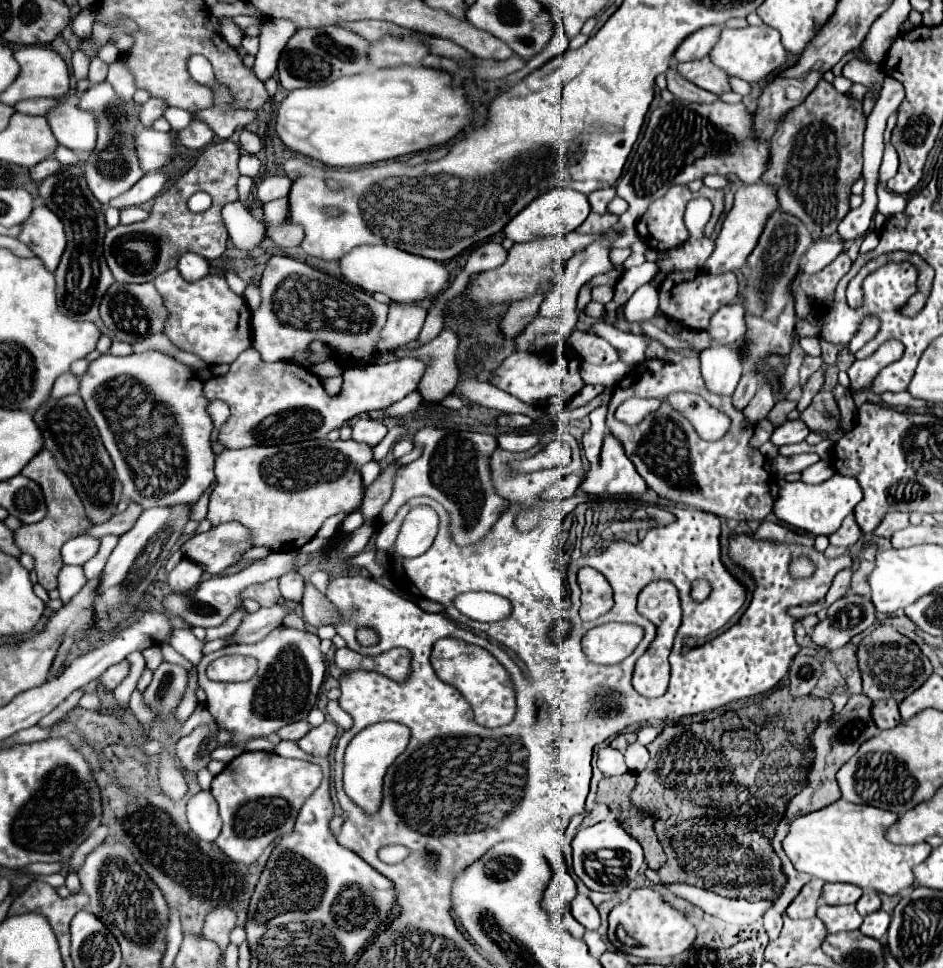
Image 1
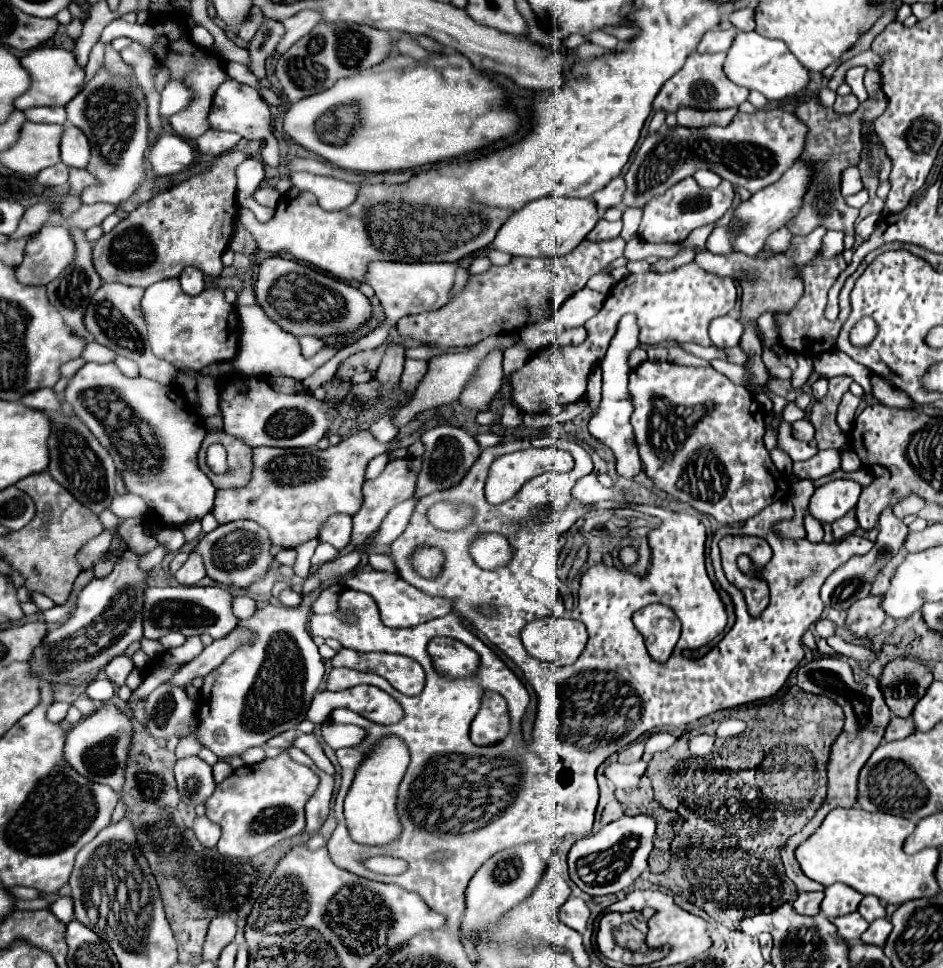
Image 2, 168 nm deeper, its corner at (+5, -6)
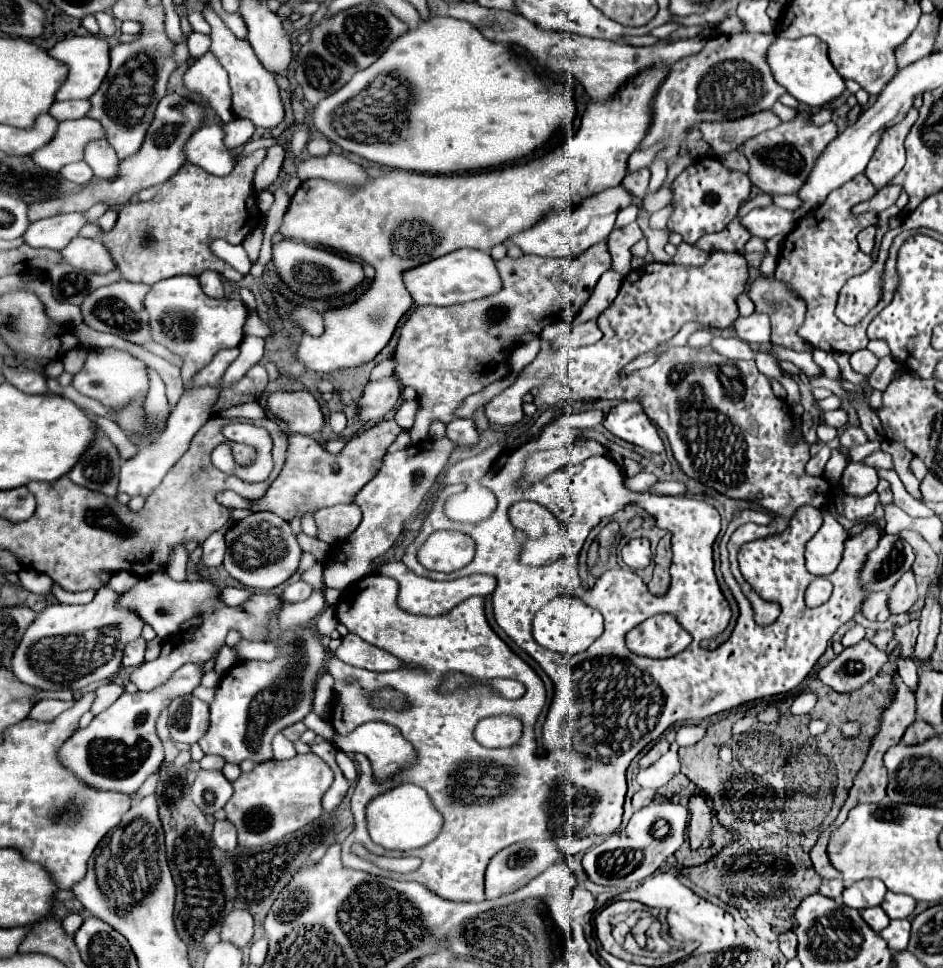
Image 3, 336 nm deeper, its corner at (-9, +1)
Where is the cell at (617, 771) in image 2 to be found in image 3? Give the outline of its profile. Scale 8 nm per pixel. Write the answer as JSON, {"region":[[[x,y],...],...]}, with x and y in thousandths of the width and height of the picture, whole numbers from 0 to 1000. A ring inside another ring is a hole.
{"region":[[[714,768],[709,778],[703,780],[697,788],[692,788],[688,794],[678,794],[673,805],[680,813],[692,813],[699,815],[703,811],[707,811],[716,801],[722,799],[722,788],[720,788],[720,780],[718,780],[720,770]]]}

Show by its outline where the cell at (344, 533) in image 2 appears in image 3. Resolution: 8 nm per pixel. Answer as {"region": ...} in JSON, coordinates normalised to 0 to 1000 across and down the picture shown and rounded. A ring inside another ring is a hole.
{"region":[[[376,520],[370,522],[353,522],[338,526],[334,530],[336,540],[336,557],[353,563],[366,559],[383,540],[383,528]]]}

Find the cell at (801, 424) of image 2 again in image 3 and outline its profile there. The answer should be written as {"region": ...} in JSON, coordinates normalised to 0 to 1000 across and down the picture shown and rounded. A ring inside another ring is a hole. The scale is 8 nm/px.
{"region":[[[885,423],[885,425],[873,427],[873,437],[881,439],[881,441],[888,441],[888,443],[890,441],[896,441],[898,435],[900,435],[900,431],[898,431],[898,425],[896,423]]]}

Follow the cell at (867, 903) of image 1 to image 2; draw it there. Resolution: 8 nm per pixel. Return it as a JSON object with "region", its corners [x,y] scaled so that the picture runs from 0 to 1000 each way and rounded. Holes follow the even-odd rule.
{"region":[[[922,924],[922,926],[915,926],[913,936],[911,936],[909,942],[911,942],[919,952],[926,952],[926,950],[930,950],[930,948],[938,948],[938,938],[934,936],[932,928],[926,928],[924,924]]]}

